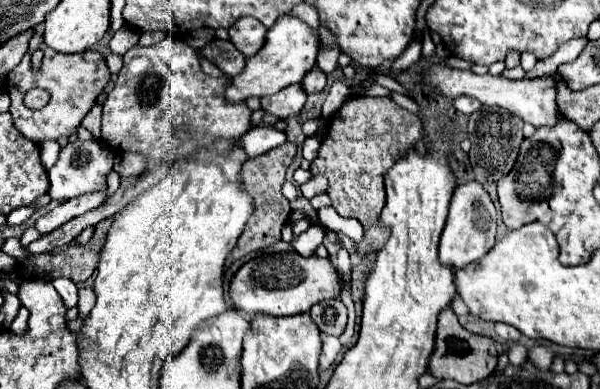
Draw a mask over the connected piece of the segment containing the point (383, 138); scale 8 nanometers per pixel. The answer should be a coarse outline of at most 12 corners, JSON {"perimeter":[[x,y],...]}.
{"perimeter":[[349,97],[311,163],[341,217],[381,225],[385,171],[423,139],[389,97]]}

